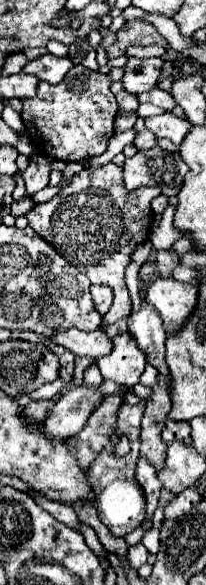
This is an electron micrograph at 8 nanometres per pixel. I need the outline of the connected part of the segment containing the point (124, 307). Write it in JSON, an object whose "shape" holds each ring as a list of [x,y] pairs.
{"shape":[[[111,161],[103,167],[85,167],[81,173],[73,175],[51,201],[35,205],[25,215],[29,219],[29,227],[41,235],[41,239],[47,239],[47,243],[51,243],[63,259],[83,271],[91,283],[109,285],[113,289],[113,305],[103,317],[107,325],[131,313],[131,297],[123,277],[135,247],[151,235],[151,199],[159,193],[159,187],[139,187],[135,191],[127,191],[121,167]]]}

